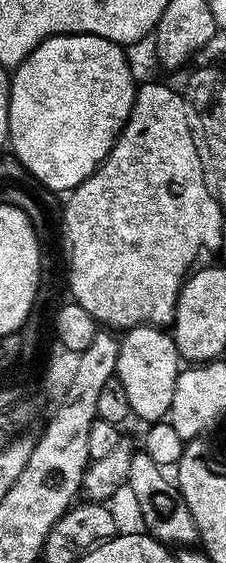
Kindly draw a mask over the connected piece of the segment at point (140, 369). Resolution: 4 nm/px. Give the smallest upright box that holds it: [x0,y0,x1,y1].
[114,327,181,425]

